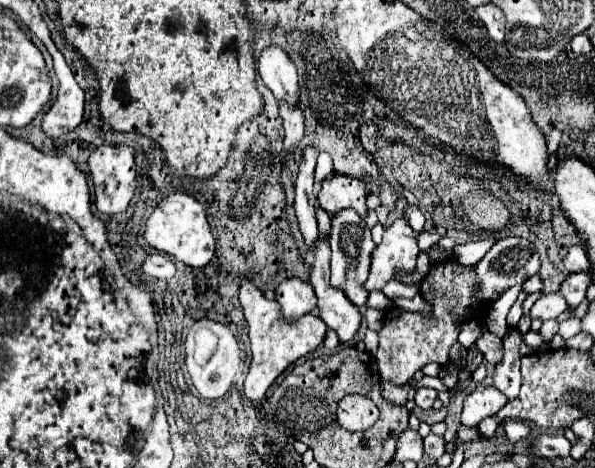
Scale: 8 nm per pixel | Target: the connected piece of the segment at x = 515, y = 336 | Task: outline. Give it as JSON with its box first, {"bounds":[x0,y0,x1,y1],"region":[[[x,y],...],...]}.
{"bounds":[494,327,520,399],"region":[[[514,327],[504,335],[504,359],[496,365],[494,373],[494,387],[508,399],[516,399],[520,393],[520,343],[520,329]]]}

